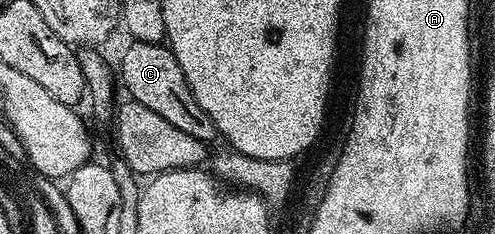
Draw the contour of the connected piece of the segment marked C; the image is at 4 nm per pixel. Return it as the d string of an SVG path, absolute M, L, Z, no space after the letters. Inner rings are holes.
M136 41L130 42L130 44L130 47L121 55L121 71L119 67L119 79L120 82L121 79L125 82L125 87L129 90L128 98L139 105L147 105L147 109L159 113L159 117L171 121L171 125L175 125L175 129L183 129L183 133L188 133L190 137L206 141L216 140L218 133L215 129L215 121L211 121L211 117L207 117L207 113L203 113L203 105L199 105L199 101L195 101L195 93L191 93L191 89L187 85L187 77L183 77L183 69L179 69L179 61L168 46Z

